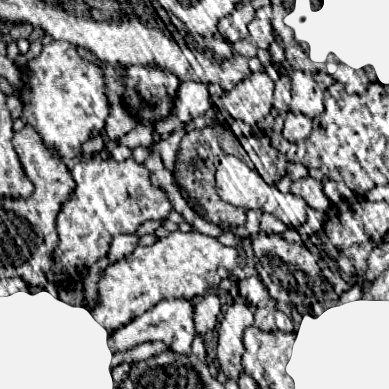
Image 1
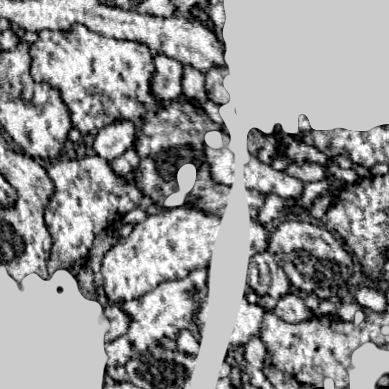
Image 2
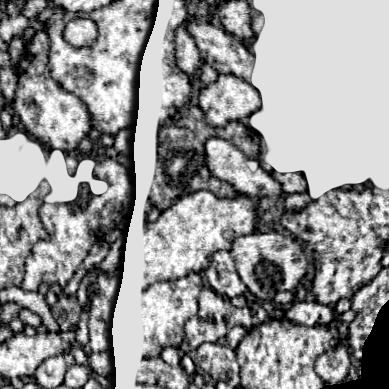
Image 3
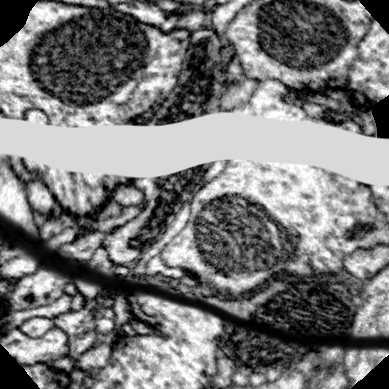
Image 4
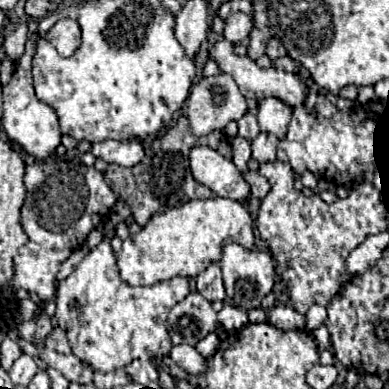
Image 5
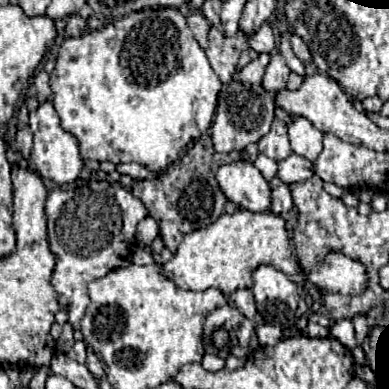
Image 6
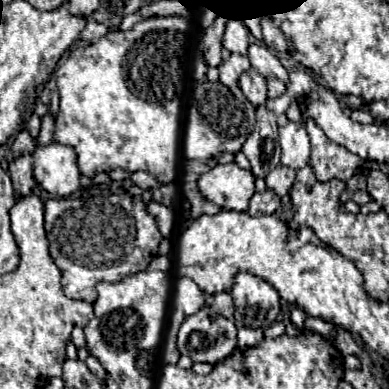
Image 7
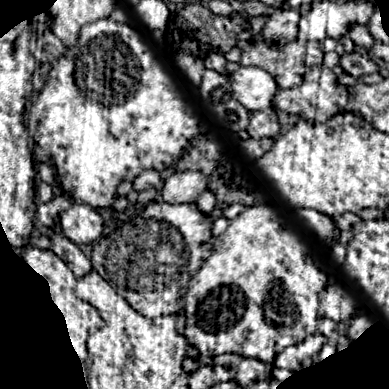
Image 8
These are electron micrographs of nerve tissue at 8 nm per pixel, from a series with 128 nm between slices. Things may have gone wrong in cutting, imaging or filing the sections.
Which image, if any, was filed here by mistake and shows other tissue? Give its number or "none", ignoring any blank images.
4

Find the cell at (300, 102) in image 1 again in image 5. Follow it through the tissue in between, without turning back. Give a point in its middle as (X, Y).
(274, 117)

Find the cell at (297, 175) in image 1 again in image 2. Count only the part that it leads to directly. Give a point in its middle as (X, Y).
(347, 177)

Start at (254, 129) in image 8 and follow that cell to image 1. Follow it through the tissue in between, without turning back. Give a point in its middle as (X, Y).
(298, 129)

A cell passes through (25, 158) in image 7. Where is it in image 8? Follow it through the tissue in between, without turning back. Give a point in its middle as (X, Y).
(75, 259)

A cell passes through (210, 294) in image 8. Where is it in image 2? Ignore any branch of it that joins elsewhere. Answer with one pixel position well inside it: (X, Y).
(161, 314)

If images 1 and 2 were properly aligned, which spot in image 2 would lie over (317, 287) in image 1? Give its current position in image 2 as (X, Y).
(344, 270)

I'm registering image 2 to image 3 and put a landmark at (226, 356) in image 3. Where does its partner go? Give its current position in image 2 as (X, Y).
(269, 355)

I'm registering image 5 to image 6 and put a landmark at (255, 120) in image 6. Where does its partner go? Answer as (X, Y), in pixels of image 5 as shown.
(227, 105)

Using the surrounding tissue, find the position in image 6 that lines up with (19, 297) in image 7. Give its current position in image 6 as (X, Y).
(12, 291)

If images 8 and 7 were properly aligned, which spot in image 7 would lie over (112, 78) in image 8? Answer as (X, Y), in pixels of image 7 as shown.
(157, 80)

